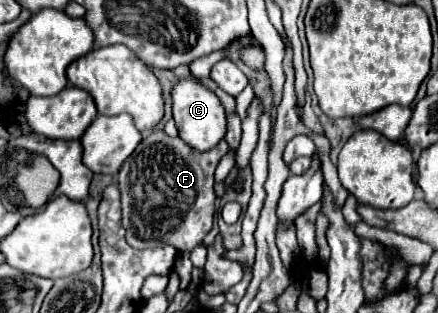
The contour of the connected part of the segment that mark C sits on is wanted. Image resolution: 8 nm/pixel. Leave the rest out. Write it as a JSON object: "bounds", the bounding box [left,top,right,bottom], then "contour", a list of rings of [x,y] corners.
{"bounds":[172,77,226,151],"contour":[[[194,77],[180,79],[174,85],[172,113],[174,113],[174,121],[176,121],[176,127],[178,127],[180,139],[196,151],[214,149],[226,135],[226,111],[224,111],[220,99],[210,89],[200,85]]]}

